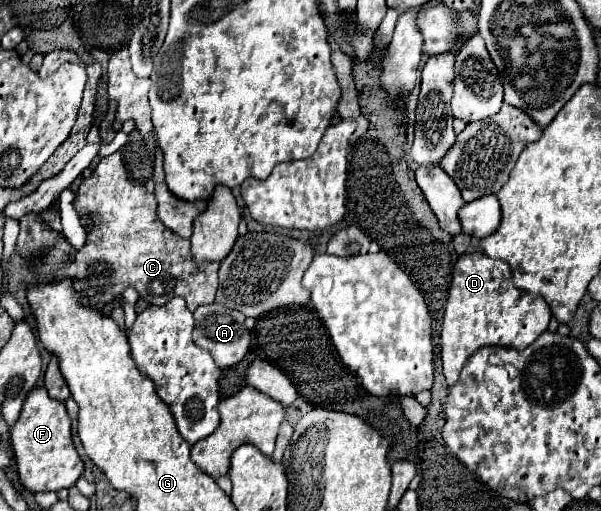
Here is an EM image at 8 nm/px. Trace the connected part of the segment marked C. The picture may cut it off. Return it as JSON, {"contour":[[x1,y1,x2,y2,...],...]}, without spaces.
{"contour":[[121,152,105,156,95,166,93,176,81,182,75,198,75,210,89,212,93,220,87,244,81,250,71,248,63,236,49,230,43,222,43,214,27,214,19,220,21,232,17,248,23,256,37,252,33,266,39,268,43,276,51,276,53,280,71,278,73,286,85,294,85,302,99,310,123,294,129,284,133,284,139,290,139,296,149,304,161,306,173,296,181,296,191,312,195,312,197,306,211,304,215,300,219,264,211,262,199,268,193,264,189,240,165,228,157,218,155,196,145,190,145,184,127,176]]}

